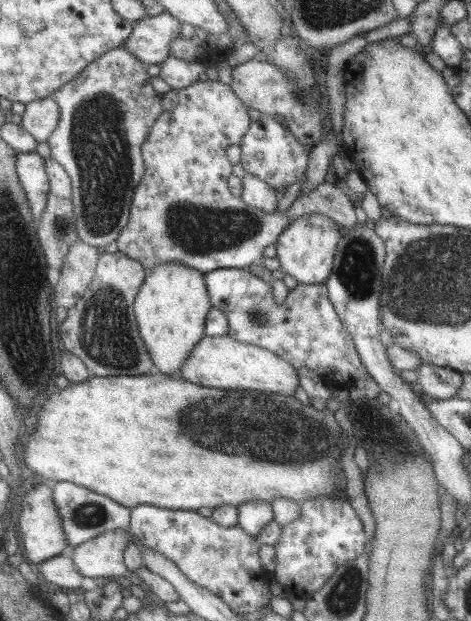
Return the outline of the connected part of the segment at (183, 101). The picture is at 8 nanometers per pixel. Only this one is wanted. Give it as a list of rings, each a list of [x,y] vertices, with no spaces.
[[[196,80],[190,86],[184,89],[178,89],[178,103],[173,110],[162,111],[160,116],[152,123],[149,135],[147,139],[144,140],[141,146],[141,155],[144,164],[144,173],[142,174],[142,179],[136,185],[133,192],[133,197],[131,200],[131,205],[129,208],[128,222],[124,225],[124,228],[118,233],[115,243],[117,246],[117,251],[125,254],[128,258],[137,260],[144,268],[151,269],[155,264],[165,263],[165,262],[177,262],[185,264],[195,271],[201,273],[207,273],[220,268],[241,268],[247,269],[252,263],[258,262],[260,260],[262,250],[265,246],[269,244],[274,244],[277,236],[288,226],[290,222],[300,222],[304,219],[306,215],[312,213],[323,214],[328,218],[331,218],[340,228],[348,229],[352,228],[356,223],[354,217],[354,207],[351,203],[351,195],[343,189],[341,185],[333,185],[332,183],[324,180],[320,184],[317,184],[316,188],[313,188],[308,194],[303,194],[298,196],[288,207],[286,215],[282,213],[277,213],[275,210],[272,212],[262,212],[253,206],[246,204],[240,197],[234,196],[227,187],[227,180],[231,176],[231,165],[227,160],[226,147],[234,145],[239,145],[243,134],[248,130],[249,124],[251,123],[248,114],[246,113],[247,107],[242,104],[240,99],[232,93],[230,86],[223,84],[218,80],[199,81]]]

